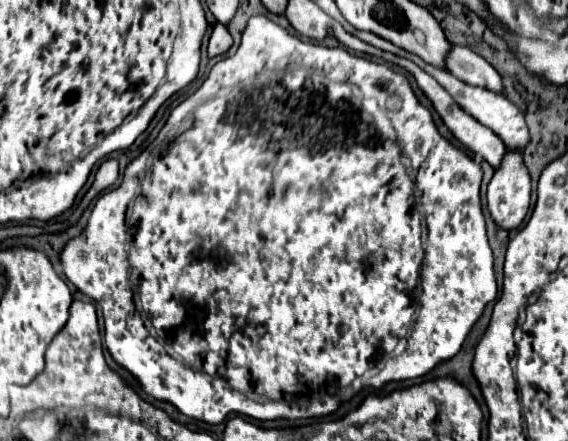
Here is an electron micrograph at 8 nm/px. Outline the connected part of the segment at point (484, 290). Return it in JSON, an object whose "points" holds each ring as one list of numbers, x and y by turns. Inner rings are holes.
{"points":[[252,16,252,18,250,18,250,20,248,20,248,26,246,26,246,30,244,30,244,34,242,34,242,44,240,44,240,48,238,48,238,50,236,50,236,54,234,54,234,56,230,56,230,58,224,58,224,60,220,60,220,62,216,62,216,64,214,64,214,66,213,66,213,67,212,67,212,69,211,69,211,70,210,70,210,73,209,73,209,74,208,74,208,76,207,76,207,78,206,78,206,79,205,79,205,80,204,80,204,82,203,82,203,84,202,84,202,85,201,85,201,86,200,86,200,87,199,87,199,88,198,88,198,90,196,90,196,91,195,91,195,92,194,92,194,93,193,93,193,94,192,94,192,95,190,95,190,96,188,96,188,98,187,98,187,99,186,99,186,100,184,100,184,101,183,101,183,102,181,102,181,103,180,103,180,104,178,104,178,106,176,106,176,108,174,108,174,110,172,110,172,112,171,112,171,114,170,114,170,116,169,116,169,118,168,118,168,120,167,120,167,122,166,122,166,124,164,124,164,127,163,127,163,128,162,128,162,130,160,130,160,133,159,133,159,134,158,134,158,136,157,136,157,138,156,138,156,140,154,140,154,141,153,141,153,142,152,142,152,143,151,143,151,144,150,144,150,145,149,145,149,146,148,146,148,147,147,147,147,148,146,148,146,149,145,149,145,150,144,150,144,151,142,151,142,152,141,152,141,153,140,153,140,154,139,154,139,155,138,155,138,156,137,156,137,157,136,157,136,158,135,158,135,159,134,159,134,160,133,160,133,161,132,161,132,162,130,162,130,163,129,163,129,164,128,164,128,166,127,166,127,167,126,167,126,169,125,169,125,171,126,171,126,172,124,172,124,182,122,182,122,184,120,184,120,186,118,186,118,188,116,188,116,190,110,190,110,192,106,192,106,194,102,194,102,196,100,196,100,198,98,198,98,202,96,202,96,204,94,204,94,210,92,210,92,216,90,216,90,220,88,220,88,226,86,226,86,228,84,228,84,232,82,232,82,234,80,234,80,236,76,236,76,238,72,238,72,240,70,240,70,242,68,242,68,244,66,244,66,248,64,248,64,250,62,250,62,254,60,254,60,260,62,260,62,266,64,266,64,274,66,274,66,278,68,278,68,280,70,280,70,282,72,282,72,284,74,284,74,286,76,286,76,288,78,288,78,290,80,290,80,292,84,292,84,294,86,294,86,296,90,296,90,298,92,298,92,300,94,300,94,301,95,301,95,302,96,302,96,308,97,308,97,312,98,312,98,315,99,315,99,318,98,318,98,319,99,319,99,320,98,320,98,324,99,324,99,327,102,327,102,333,104,333,104,340,106,340,106,346,108,346,108,350,110,350,110,354,112,354,112,358,114,358,114,360,116,360,116,362,118,362,118,364,120,364,120,366,122,366,122,368,126,368,126,370,128,370,128,372,130,372,130,374,132,374,132,376,134,376,134,378,136,378,136,380,138,380,138,382,140,382,140,386,142,386,142,390,144,390,144,392,146,392,146,394,150,394,150,396,154,396,154,398,156,398,156,400,166,400,166,402,170,402,170,404,174,404,174,406,176,406,176,408,178,408,178,410,180,410,180,412,182,412,182,414,186,414,186,416,188,416,188,418,196,418,196,420,202,420,202,422,206,422,206,424,220,424,220,422,222,422,222,420,224,420,224,418,226,418,226,416,228,416,228,414,246,414,246,416,250,416,250,418,256,418,256,420,274,420,274,418,290,418,290,420,296,420,296,418,310,418,310,416,322,416,322,414,330,414,330,412,334,412,334,410,336,410,336,408,338,408,338,404,340,404,340,402,342,402,342,400,348,400,348,398,350,398,350,396,336,396,336,392,340,392,340,390,342,390,342,388,346,388,346,386,350,386,350,384,352,384,352,382,354,382,354,378,356,378,356,376,362,376,362,374,364,374,364,372,366,372,366,370,370,370,370,368,372,368,372,364,374,364,374,360,376,360,376,358,378,358,378,354,380,354,380,352,382,352,382,354,384,354,384,352,386,352,386,354,388,354,388,352,392,352,392,350,394,350,394,346,396,346,396,344,398,344,398,340,400,340,400,338,402,338,402,336,406,336,406,332,408,332,408,328,410,328,410,322,412,322,412,314,414,314,414,290,416,290,416,284,418,284,418,268,420,268,420,262,422,262,422,268,420,268,420,286,422,286,422,296,420,296,420,312,418,312,418,320,416,320,416,324,414,324,414,328,412,328,412,334,410,334,410,336,408,336,408,346,406,346,406,350,404,350,404,352,402,352,402,354,400,354,400,356,394,356,394,358,392,358,392,364,386,364,386,366,384,366,384,368,382,368,382,370,380,370,380,372,378,372,378,374,374,374,374,376,366,376,366,382,364,382,364,378,358,378,358,380,356,380,356,382,354,382,354,384,352,384,352,386,350,386,350,388,352,388,352,390,354,390,354,392,358,392,358,390,360,390,360,386,374,386,374,388,382,388,382,386,384,386,384,384,386,384,386,382,390,382,390,380,408,380,408,378,418,378,418,376,424,376,424,374,426,374,426,372,430,372,430,370,432,370,432,368,434,368,434,366,436,366,436,364,438,364,438,362,442,362,442,360,448,360,448,358,452,358,452,356,454,356,454,354,456,354,456,352,458,352,458,350,460,350,460,346,462,346,462,342,464,342,464,338,466,338,466,332,470,332,470,328,472,328,472,324,474,324,474,322,476,322,476,320,478,320,478,318,480,318,480,314,482,314,482,310,484,310,484,306,486,306,486,304,488,304,488,302,490,302,490,300,494,300,494,298,496,298,496,280,494,280,494,270,492,270,492,250,490,250,490,246,488,246,488,238,486,238,486,226,484,226,484,216,482,216,482,204,480,204,480,182,482,182,482,168,480,168,480,164,478,164,478,162,474,162,474,160,472,160,472,158,470,158,470,156,468,156,468,154,466,154,466,152,464,152,464,150,460,150,460,148,458,148,458,146,454,146,454,144,450,144,450,142,448,142,448,140,446,140,446,138,442,138,442,136,440,136,440,132,438,132,438,128,436,128,436,124,434,124,434,120,432,120,432,114,430,114,430,110,428,110,428,108,424,108,424,106,422,106,422,104,420,104,420,102,418,102,418,98,416,98,416,96,414,96,414,92,412,92,412,88,410,88,410,84,408,84,408,80,406,80,406,76,404,76,404,74,400,74,400,72,394,72,394,70,390,70,390,68,388,68,388,66,386,66,386,64,378,64,378,62,372,62,372,60,366,60,366,58,362,58,362,56,356,56,356,54,352,54,352,52,348,52,348,50,346,50,346,48,326,48,326,46,318,46,318,44,312,44,312,42,302,42,302,40,300,40,300,38,296,38,296,36,292,36,292,34,290,34,290,32,286,32,286,30,284,30,284,28,282,28,282,26,278,26,278,24,276,24,276,22,272,22,272,20,268,20,268,18,266,18,266,16],[213,84,234,84,234,86,226,86,226,88,222,88,222,90,218,90,218,94,216,94,216,96,215,96,215,95,211,95,211,93,210,93,210,92,213,92],[423,214,425,214,425,216,426,216,426,228,427,228,427,230,428,230,428,238,426,238,426,247,425,247,425,252,424,252,424,250,422,250,422,240,421,240,421,236,422,236,422,224,421,224,421,220,422,220,422,218,423,218,423,217,424,217,424,215,423,215],[128,278,130,278,130,280,132,280,132,286,134,286,134,288,136,288,136,290,138,290,138,296,140,296,140,302,142,302,142,310,144,310,144,312,146,312,146,316,148,316,148,318,150,318,150,320,152,320,152,324,154,324,154,328,156,328,156,332,158,332,158,336,162,336,162,330,166,330,166,334,168,334,168,336,170,336,170,338,176,338,176,340,178,340,178,342,180,342,180,344,182,344,182,346,180,346,180,348,178,348,178,354,182,354,182,356,184,356,184,360,186,360,186,362,190,362,190,364,192,364,192,366,190,366,190,368,188,368,188,366,184,366,184,364,182,364,182,362,178,362,178,360,174,360,174,358,172,358,172,356,170,356,170,354,168,354,168,352,166,352,166,350,164,350,164,346,162,346,162,344,152,344,152,336,150,336,150,332,148,332,148,328,146,328,146,324,144,324,144,318,142,318,142,314,140,314,140,312,138,312,138,310,136,310,136,306,134,306,134,294,132,294,132,288,130,288,130,280,128,280],[239,392,242,392,242,394,246,394,246,392,256,392,256,394,260,394,260,396,262,396,262,400,258,400,258,402,256,402,256,400,250,400,250,398,246,398,246,396,242,396,242,394,241,394,241,393,239,393],[278,392,284,392,284,394,286,394,286,400,290,400,290,402,292,402,292,400,296,400,296,398,298,398,298,396,300,396,300,400,308,400,308,398,316,398,316,404,298,404,298,400,296,400,296,404,288,404,288,402,286,402,286,400,284,400,284,394,282,394,282,398,280,398,280,400,282,400,282,402,274,402,274,400,268,400,268,398,278,398]]}

